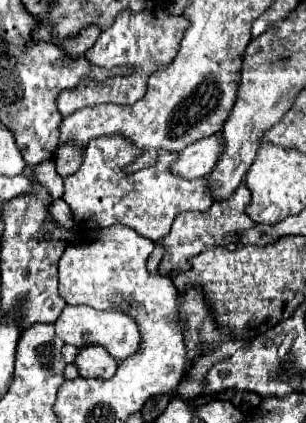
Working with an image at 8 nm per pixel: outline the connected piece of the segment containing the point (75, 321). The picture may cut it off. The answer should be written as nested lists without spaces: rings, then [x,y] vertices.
[[[66,306],[54,324],[56,324],[56,334],[64,340],[64,344],[72,344],[76,348],[98,344],[98,346],[104,346],[108,354],[116,358],[118,362],[136,354],[140,350],[138,346],[142,344],[142,336],[140,336],[136,320],[118,310],[94,310],[90,306]]]

